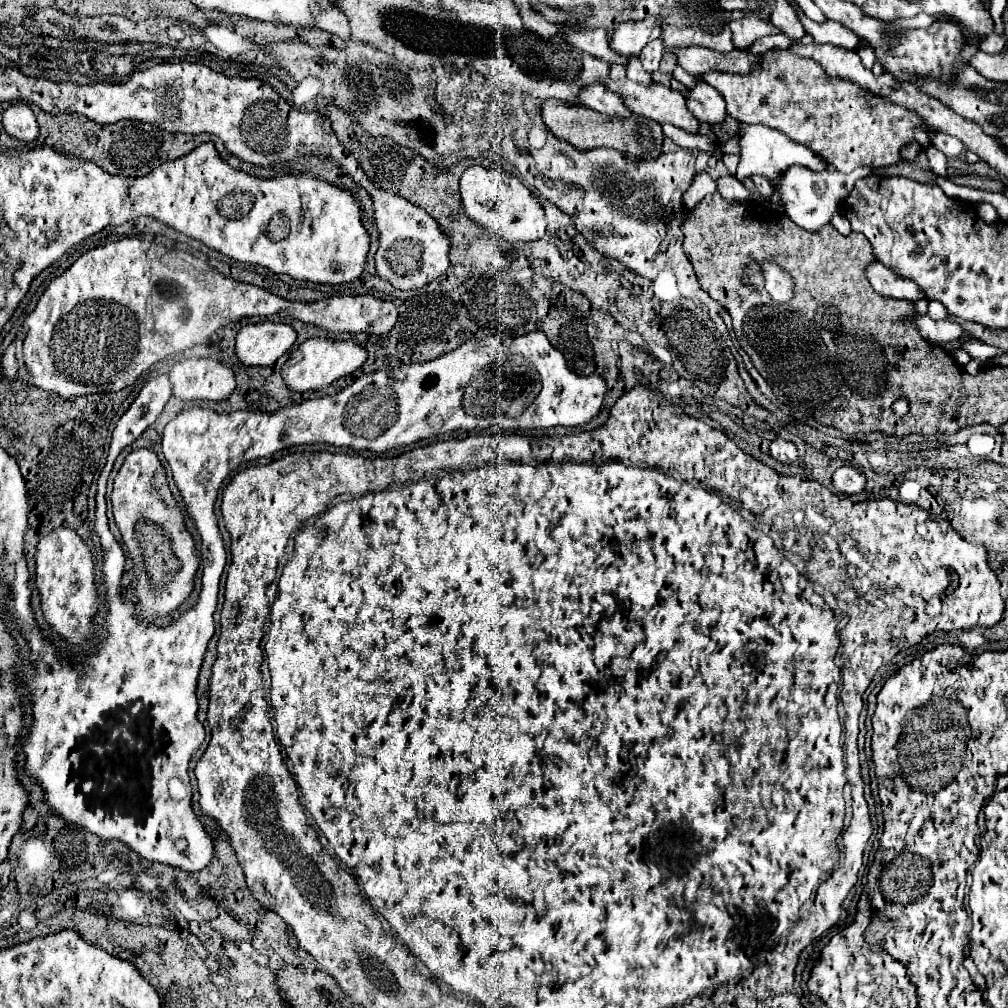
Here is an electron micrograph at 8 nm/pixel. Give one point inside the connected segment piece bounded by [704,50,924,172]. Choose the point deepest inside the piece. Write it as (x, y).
(846, 126)

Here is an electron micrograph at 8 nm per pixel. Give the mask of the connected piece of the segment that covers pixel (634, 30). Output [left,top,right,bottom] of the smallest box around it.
[608,18,660,58]

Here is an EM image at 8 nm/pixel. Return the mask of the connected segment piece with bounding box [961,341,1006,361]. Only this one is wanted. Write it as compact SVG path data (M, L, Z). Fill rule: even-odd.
M967 341L961 344L961 348L966 350L971 358L976 361L985 361L997 355L1003 355L1006 352L995 346L988 346L978 341Z

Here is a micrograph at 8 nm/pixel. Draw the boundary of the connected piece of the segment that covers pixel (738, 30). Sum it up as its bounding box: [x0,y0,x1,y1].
[730,16,776,50]

